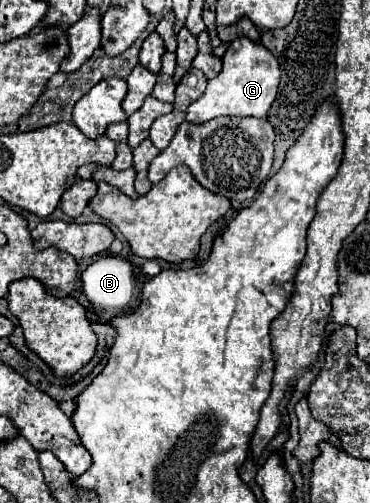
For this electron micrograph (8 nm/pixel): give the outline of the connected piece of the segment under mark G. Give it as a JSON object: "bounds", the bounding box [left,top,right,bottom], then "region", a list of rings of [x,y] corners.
{"bounds":[187,36,281,124],"region":[[[237,36],[223,56],[223,70],[207,82],[205,94],[189,104],[187,120],[193,124],[203,124],[217,116],[267,118],[267,112],[277,96],[279,80],[281,68],[277,58],[259,42],[253,42],[247,36]]]}

